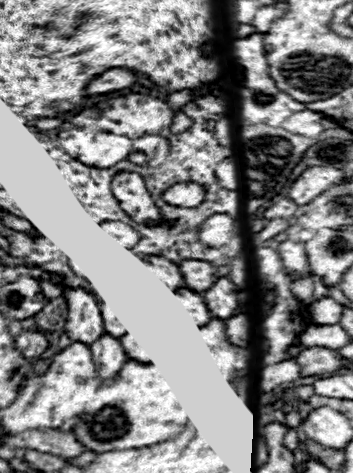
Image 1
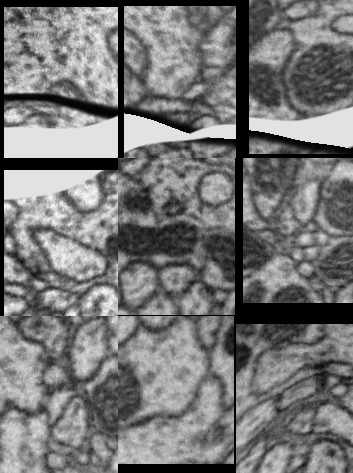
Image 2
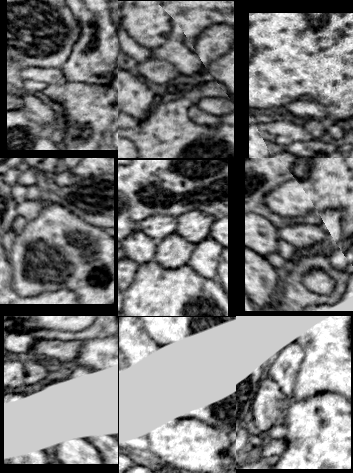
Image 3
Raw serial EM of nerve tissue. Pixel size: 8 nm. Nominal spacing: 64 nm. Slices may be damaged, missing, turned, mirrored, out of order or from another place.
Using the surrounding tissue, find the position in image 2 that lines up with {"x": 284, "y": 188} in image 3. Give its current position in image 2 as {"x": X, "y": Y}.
{"x": 81, "y": 250}

